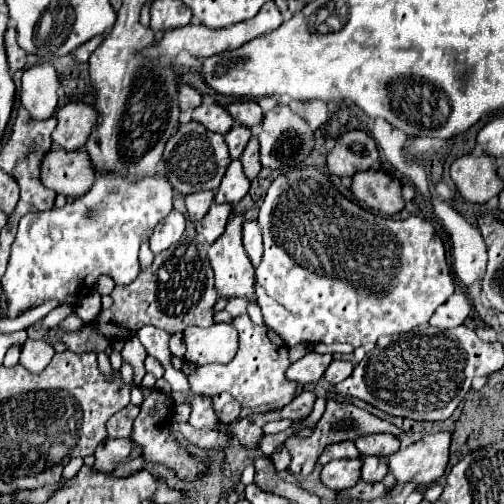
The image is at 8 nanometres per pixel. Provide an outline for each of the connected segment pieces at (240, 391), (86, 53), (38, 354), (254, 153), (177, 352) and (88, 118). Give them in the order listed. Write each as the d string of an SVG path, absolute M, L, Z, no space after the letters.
M248 314L238 316L234 320L234 328L238 330L238 340L240 340L234 360L224 365L207 364L196 368L188 376L190 394L212 398L216 394L228 392L230 396L234 396L234 400L238 400L242 406L248 408L256 408L262 404L268 404L272 408L282 408L288 402L292 402L296 382L290 382L284 376L286 368L290 366L288 346L284 344L284 340L270 328L254 324Z
M96 36L96 38L92 38L92 40L88 40L86 44L82 44L76 52L74 52L74 60L76 62L80 62L80 64L84 64L84 62L88 62L88 58L90 58L90 54L94 52L94 48L98 46L102 42L102 36Z
M26 340L22 354L20 354L20 364L28 368L32 374L38 374L46 368L46 364L52 360L54 348L44 342L44 340Z
M252 136L250 142L248 142L248 146L244 148L244 152L242 152L242 156L240 156L240 162L242 162L242 166L244 166L244 174L246 174L250 180L254 180L254 178L258 176L260 168L262 168L262 166L260 166L260 160L258 160L258 150L260 150L258 138Z
M180 332L174 333L169 342L169 348L173 356L184 359L186 346L183 341L183 334Z
M68 102L58 110L58 126L52 132L52 140L64 150L82 150L90 132L96 128L98 112L84 102Z

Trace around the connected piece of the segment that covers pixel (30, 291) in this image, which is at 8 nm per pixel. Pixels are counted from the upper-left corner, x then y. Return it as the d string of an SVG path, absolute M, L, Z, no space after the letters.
M104 172L104 174L98 174L96 176L96 182L94 186L88 190L88 194L84 194L82 198L76 198L74 202L66 202L62 208L56 208L56 210L46 210L46 212L30 212L26 216L20 218L20 224L18 224L18 232L16 232L16 238L14 238L14 244L12 244L12 254L10 254L10 262L8 262L8 268L2 276L2 286L4 286L4 294L6 294L6 302L8 302L8 318L18 318L22 312L26 312L28 308L36 308L48 300L58 300L58 304L70 304L70 306L78 306L92 290L94 290L94 284L100 276L110 276L116 284L130 284L138 272L140 272L140 264L138 264L138 250L140 250L140 244L144 240L148 240L156 228L156 224L160 220L164 220L170 212L172 212L172 186L166 178L162 176L144 176L136 182L130 182L126 176L118 176L114 172Z

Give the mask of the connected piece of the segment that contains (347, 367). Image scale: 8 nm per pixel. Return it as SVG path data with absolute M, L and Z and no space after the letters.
M332 360L332 364L328 366L328 370L326 370L326 374L324 374L324 378L330 382L330 384L338 384L338 382L342 382L344 378L348 378L350 374L352 374L352 362L348 362L348 360Z

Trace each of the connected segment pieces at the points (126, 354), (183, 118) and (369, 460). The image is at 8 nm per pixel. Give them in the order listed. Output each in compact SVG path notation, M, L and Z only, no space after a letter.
M134 335L125 340L121 355L133 368L133 383L140 386L142 378L146 374L144 367L144 361L146 360L146 356L148 356L146 348L140 344L140 340Z
M180 86L178 88L178 106L180 106L179 122L190 122L194 108L202 102L202 96L192 86Z
M364 456L362 458L362 472L360 478L374 484L374 482L382 482L382 478L388 474L388 464L384 458L378 456Z

